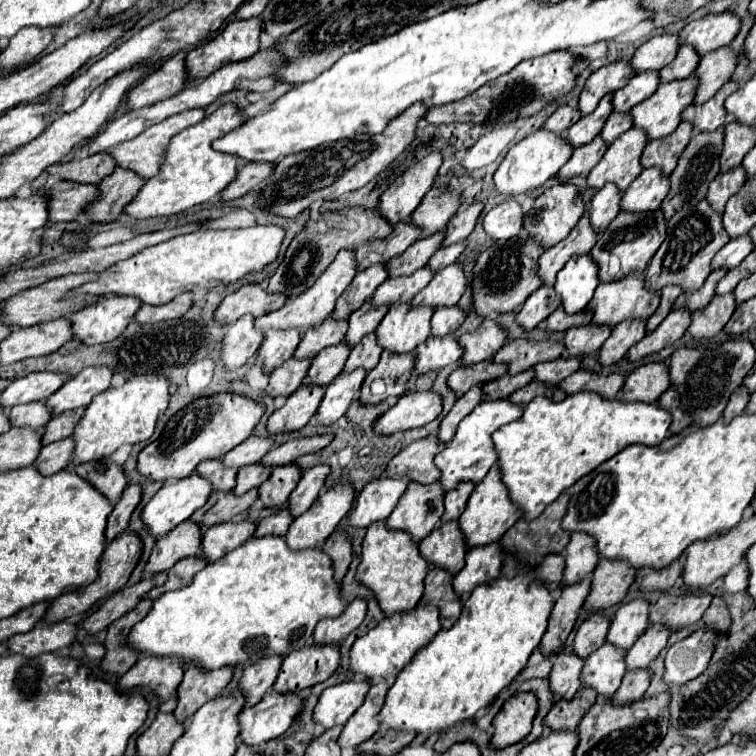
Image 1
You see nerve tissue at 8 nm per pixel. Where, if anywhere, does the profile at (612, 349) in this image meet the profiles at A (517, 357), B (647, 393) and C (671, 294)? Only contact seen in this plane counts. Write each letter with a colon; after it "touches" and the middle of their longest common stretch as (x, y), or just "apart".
A: apart
B: apart
C: touches (644, 328)

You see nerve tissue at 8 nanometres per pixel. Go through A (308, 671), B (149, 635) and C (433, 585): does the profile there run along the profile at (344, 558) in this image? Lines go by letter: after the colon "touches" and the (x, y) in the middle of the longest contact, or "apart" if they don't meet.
A: apart
B: touches (331, 566)
C: apart

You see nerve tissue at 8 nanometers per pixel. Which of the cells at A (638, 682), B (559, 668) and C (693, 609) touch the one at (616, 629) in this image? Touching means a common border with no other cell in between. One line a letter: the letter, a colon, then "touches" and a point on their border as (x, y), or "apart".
A: apart
B: apart
C: touches (648, 614)

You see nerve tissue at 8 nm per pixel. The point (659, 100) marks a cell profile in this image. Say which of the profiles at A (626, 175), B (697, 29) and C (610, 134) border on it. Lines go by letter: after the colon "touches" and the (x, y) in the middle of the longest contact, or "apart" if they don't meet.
A: touches (641, 130)
B: apart
C: touches (631, 119)

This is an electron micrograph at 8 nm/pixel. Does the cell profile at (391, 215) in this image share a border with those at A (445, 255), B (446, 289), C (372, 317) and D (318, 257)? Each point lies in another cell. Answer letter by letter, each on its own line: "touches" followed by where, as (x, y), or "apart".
A: apart
B: apart
C: apart
D: touches (383, 218)

